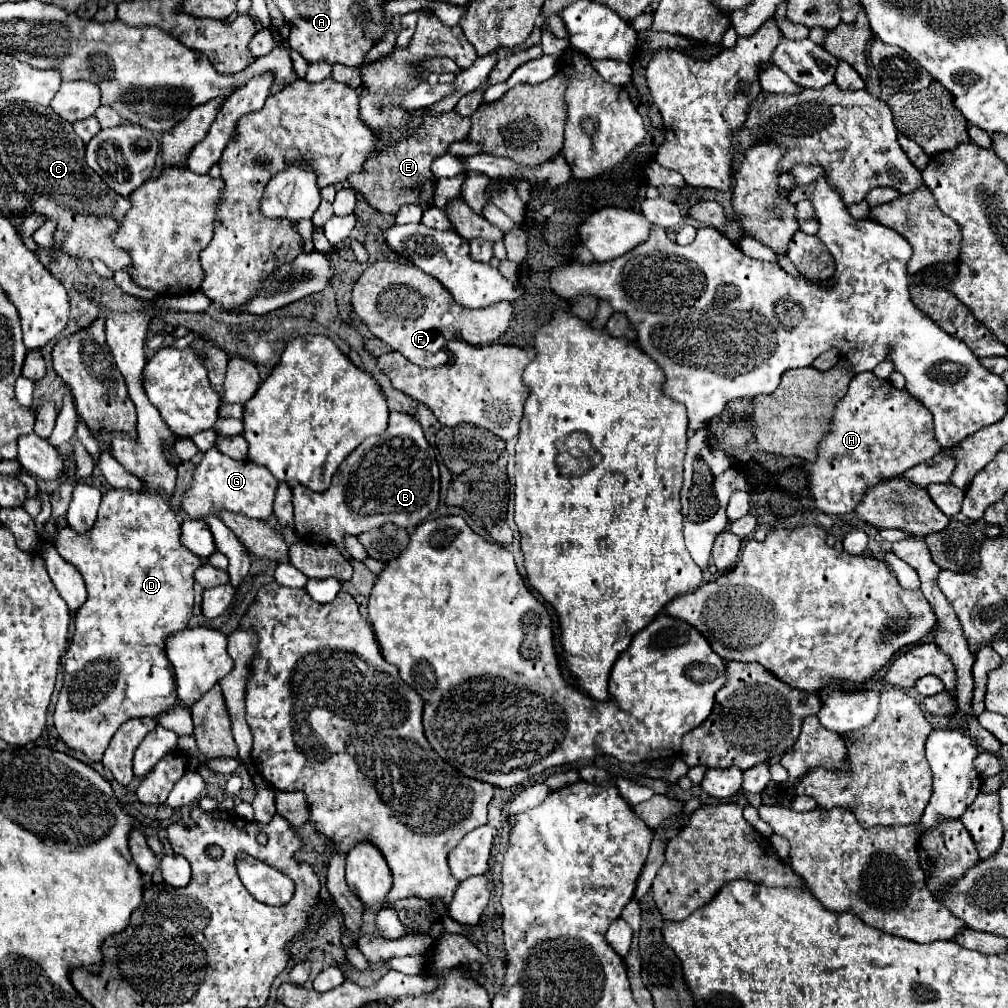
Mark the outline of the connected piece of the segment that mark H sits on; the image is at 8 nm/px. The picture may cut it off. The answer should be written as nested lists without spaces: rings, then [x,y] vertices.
[[[860,372],[852,378],[848,394],[838,402],[832,430],[822,440],[818,460],[812,466],[810,488],[816,506],[824,514],[836,516],[854,512],[868,488],[904,474],[908,468],[934,458],[940,450],[930,410],[906,390],[894,388],[890,380],[878,380],[872,372]]]

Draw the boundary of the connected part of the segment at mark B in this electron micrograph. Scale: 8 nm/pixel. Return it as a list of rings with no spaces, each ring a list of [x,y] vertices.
[[[390,412],[388,428],[380,436],[370,436],[358,446],[338,468],[332,478],[332,484],[326,492],[314,492],[302,484],[292,488],[294,494],[294,530],[298,540],[308,544],[334,544],[344,546],[346,536],[360,536],[370,528],[380,528],[386,522],[392,522],[400,528],[418,526],[426,516],[430,516],[438,506],[440,478],[438,462],[432,446],[424,438],[424,432],[418,420],[406,412]]]

